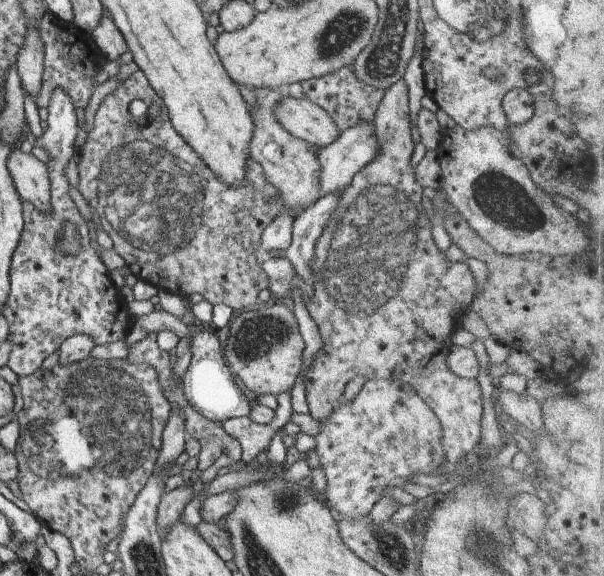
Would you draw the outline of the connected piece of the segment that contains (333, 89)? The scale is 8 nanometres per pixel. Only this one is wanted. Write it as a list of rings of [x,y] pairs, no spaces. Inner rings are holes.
[[[352,62],[351,65],[339,67],[337,70],[331,71],[323,76],[310,78],[309,80],[300,83],[304,98],[310,100],[313,104],[315,104],[315,80],[319,82],[319,86],[323,86],[323,80],[325,80],[325,88],[323,88],[323,92],[327,94],[327,96],[325,96],[325,98],[327,98],[327,106],[321,106],[321,104],[316,105],[325,110],[325,108],[329,108],[329,102],[331,102],[331,106],[335,108],[335,112],[326,113],[328,114],[328,117],[335,123],[339,134],[341,134],[341,132],[344,130],[351,128],[352,126],[358,125],[361,122],[372,122],[379,101],[381,98],[383,98],[384,89],[373,87],[373,90],[369,92],[369,106],[363,106],[363,104],[361,104],[361,100],[363,100],[363,81],[359,80],[357,75],[354,73]],[[325,76],[329,76],[329,78],[325,80]],[[353,108],[361,108],[361,110],[365,108],[365,112],[361,112],[361,114],[355,114],[355,110],[353,110]]]

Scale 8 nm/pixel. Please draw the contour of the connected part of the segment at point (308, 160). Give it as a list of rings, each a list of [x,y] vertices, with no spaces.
[[[254,89],[251,91],[253,95],[257,99],[258,108],[255,111],[251,110],[251,107],[248,106],[248,111],[250,112],[252,121],[254,122],[254,129],[252,134],[252,139],[250,140],[250,145],[248,146],[248,154],[249,158],[253,159],[258,165],[261,165],[261,168],[263,169],[265,178],[267,182],[270,182],[272,184],[272,187],[275,187],[278,190],[278,194],[276,198],[281,199],[284,203],[282,208],[280,209],[280,214],[284,213],[285,211],[293,211],[294,216],[293,218],[296,218],[296,216],[301,212],[305,211],[307,207],[310,207],[317,199],[319,199],[318,196],[318,163],[316,159],[317,152],[311,151],[310,146],[308,143],[306,143],[304,140],[295,138],[294,136],[291,136],[275,119],[272,115],[272,108],[276,105],[276,102],[282,97],[282,94],[285,93],[283,89],[277,90],[277,89]]]

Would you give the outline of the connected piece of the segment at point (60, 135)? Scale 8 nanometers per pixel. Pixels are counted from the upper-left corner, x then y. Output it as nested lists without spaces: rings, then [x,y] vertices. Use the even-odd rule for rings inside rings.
[[[54,89],[46,109],[46,129],[36,138],[35,145],[47,152],[45,166],[50,184],[50,209],[40,211],[30,202],[21,203],[23,230],[10,258],[9,292],[2,310],[8,326],[6,340],[11,343],[6,365],[19,378],[39,369],[45,357],[53,354],[70,336],[87,335],[97,346],[123,341],[133,326],[132,308],[112,283],[109,271],[89,244],[92,238],[87,233],[86,220],[67,193],[69,185],[65,179],[65,166],[78,150],[74,143],[77,133],[75,108],[63,89]],[[64,220],[74,224],[81,237],[80,251],[74,257],[63,257],[53,249]]]

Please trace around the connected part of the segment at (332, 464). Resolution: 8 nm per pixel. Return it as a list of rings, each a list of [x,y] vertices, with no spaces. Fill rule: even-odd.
[[[368,380],[349,406],[345,406],[340,398],[338,406],[323,423],[318,424],[318,429],[318,434],[314,436],[314,452],[327,482],[324,492],[326,504],[342,517],[370,514],[374,502],[387,497],[379,495],[383,488],[401,488],[404,482],[408,482],[407,476],[411,476],[413,472],[433,474],[442,461],[442,432],[437,417],[409,385],[396,380]]]

